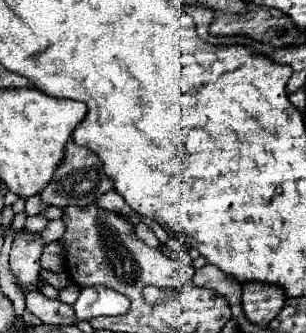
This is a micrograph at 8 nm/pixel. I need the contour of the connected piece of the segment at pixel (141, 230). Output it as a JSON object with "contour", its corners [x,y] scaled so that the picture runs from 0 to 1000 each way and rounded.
{"contour":[[[448,670],[448,676],[441,676],[441,706],[448,706],[467,730],[480,730],[487,742],[500,742],[500,748],[526,748],[526,724],[500,706],[500,694],[493,694],[474,670]]]}

